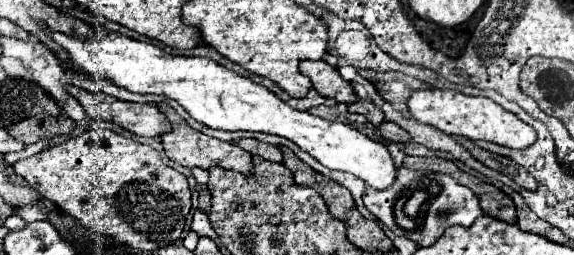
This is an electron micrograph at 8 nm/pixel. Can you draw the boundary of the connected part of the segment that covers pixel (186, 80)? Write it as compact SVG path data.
M38 22L46 36L50 36L60 48L70 56L70 66L78 72L86 72L94 78L106 78L112 84L140 94L162 94L176 100L196 122L220 128L220 130L250 130L266 132L292 140L298 148L316 158L322 166L332 170L350 172L364 180L370 188L386 190L398 178L398 168L388 152L388 148L364 136L362 132L342 124L330 122L310 112L300 112L290 108L286 102L276 98L262 84L242 78L232 70L216 64L212 58L186 58L162 52L150 42L132 40L118 32L108 32L102 38L74 38L64 32L52 32L46 24Z

